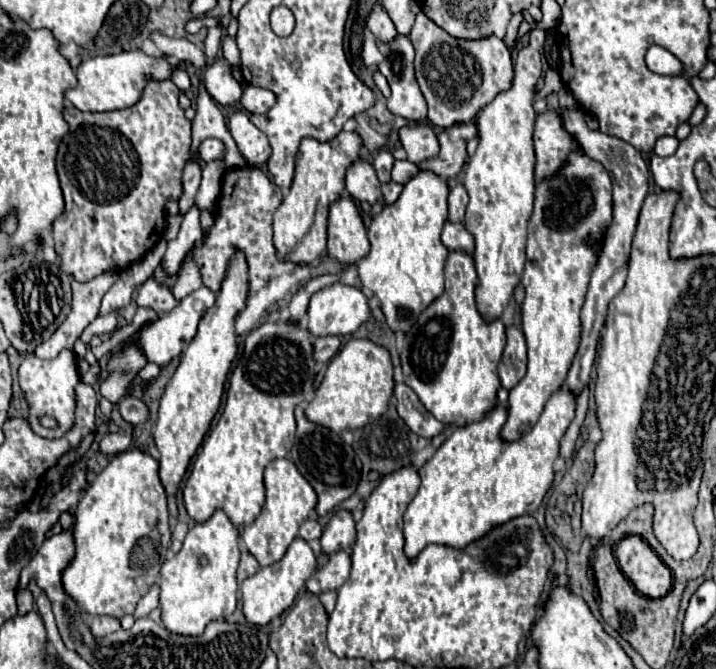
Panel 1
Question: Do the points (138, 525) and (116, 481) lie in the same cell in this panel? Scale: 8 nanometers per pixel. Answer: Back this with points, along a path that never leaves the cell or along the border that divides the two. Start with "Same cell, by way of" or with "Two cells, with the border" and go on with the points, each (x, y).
Same cell, by way of (126, 504)

